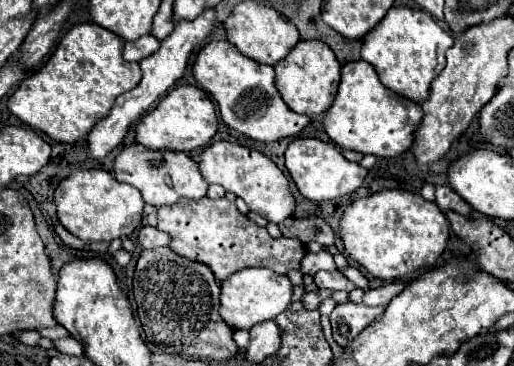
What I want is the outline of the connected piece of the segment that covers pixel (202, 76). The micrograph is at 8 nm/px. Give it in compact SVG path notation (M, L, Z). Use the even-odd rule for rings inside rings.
M229 41L207 43L193 63L193 75L199 85L209 91L221 111L221 119L235 131L257 141L277 141L297 135L311 119L297 115L281 99L275 87L275 71L269 65L261 65L241 55Z

